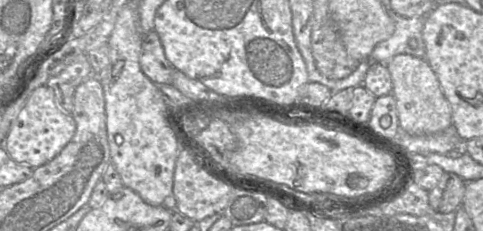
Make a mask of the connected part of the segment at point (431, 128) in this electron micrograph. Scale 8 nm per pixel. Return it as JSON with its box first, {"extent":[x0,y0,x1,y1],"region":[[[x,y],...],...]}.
{"extent":[386,54,452,136],"region":[[[409,54],[392,57],[386,64],[391,81],[391,94],[396,100],[400,128],[412,136],[440,133],[452,125],[452,110],[440,83],[427,61]]]}

